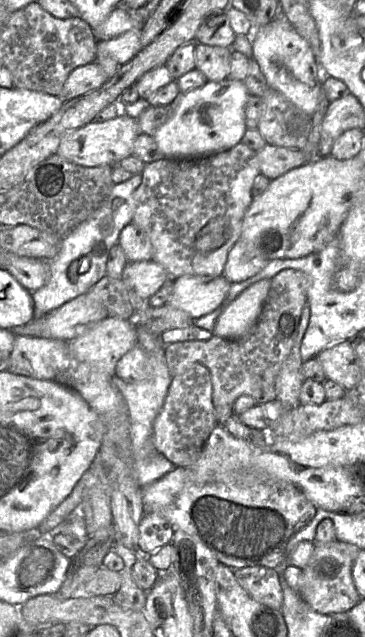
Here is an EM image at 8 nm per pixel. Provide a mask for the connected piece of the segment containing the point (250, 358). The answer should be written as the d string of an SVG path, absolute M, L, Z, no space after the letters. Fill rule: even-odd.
M284 269L271 278L258 320L245 337L232 340L213 334L207 340L178 341L165 345L166 363L171 377L184 373L196 362L208 368L216 425L223 425L234 414L233 403L241 395L251 396L256 404L275 400L275 379L298 335L309 285L309 278L304 272Z

